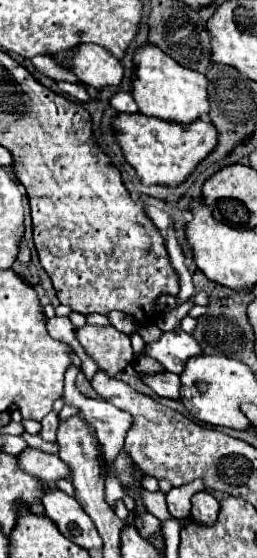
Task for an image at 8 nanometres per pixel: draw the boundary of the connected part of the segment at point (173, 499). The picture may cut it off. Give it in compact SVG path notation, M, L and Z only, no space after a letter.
M192 481L182 487L174 487L166 497L168 497L168 511L176 519L188 519L190 517L190 499L194 493L202 491L204 483L202 481Z

